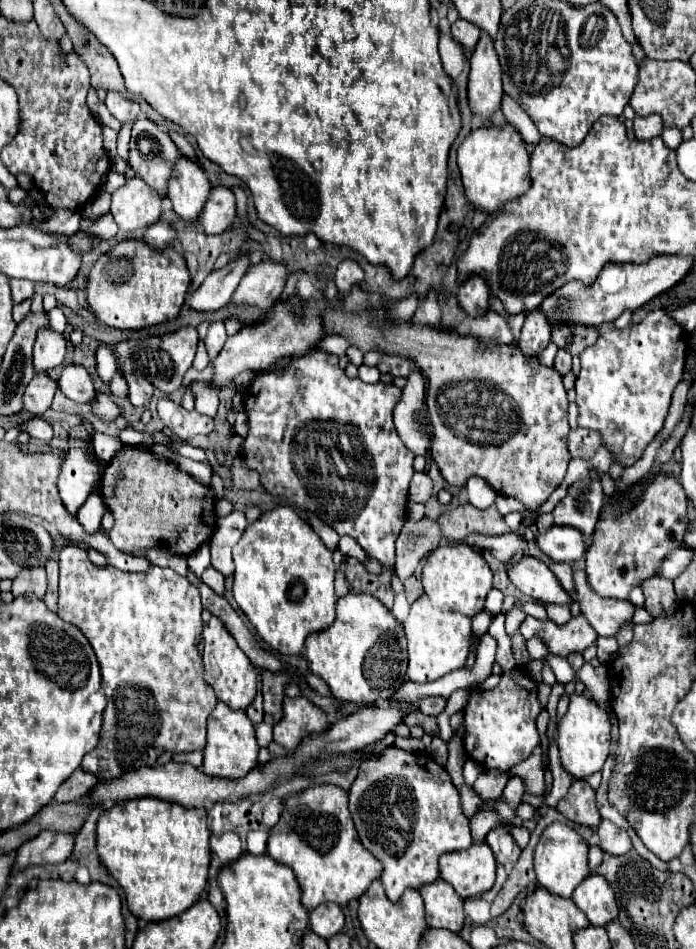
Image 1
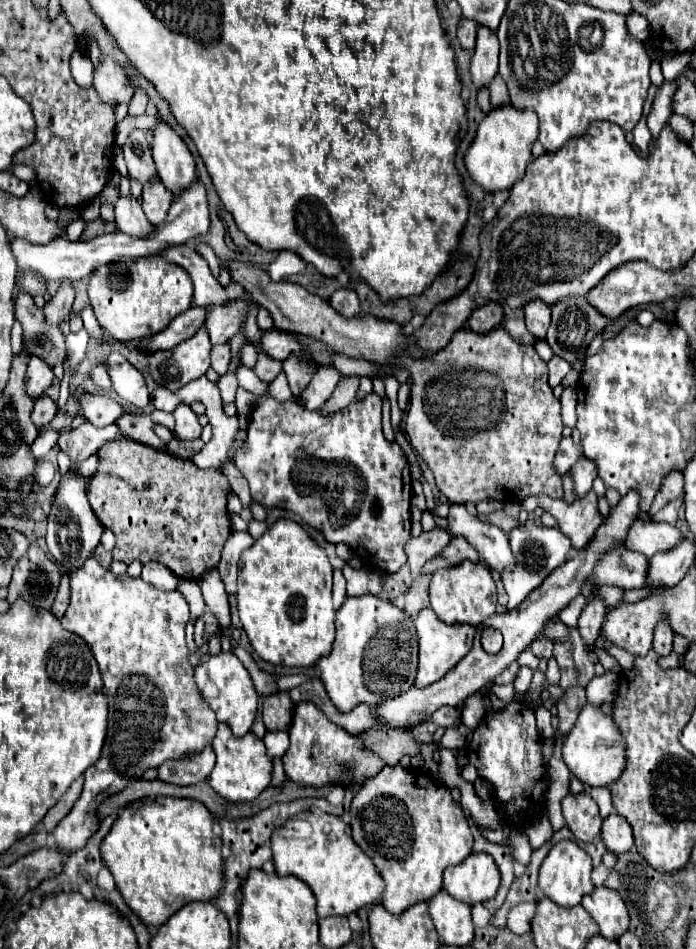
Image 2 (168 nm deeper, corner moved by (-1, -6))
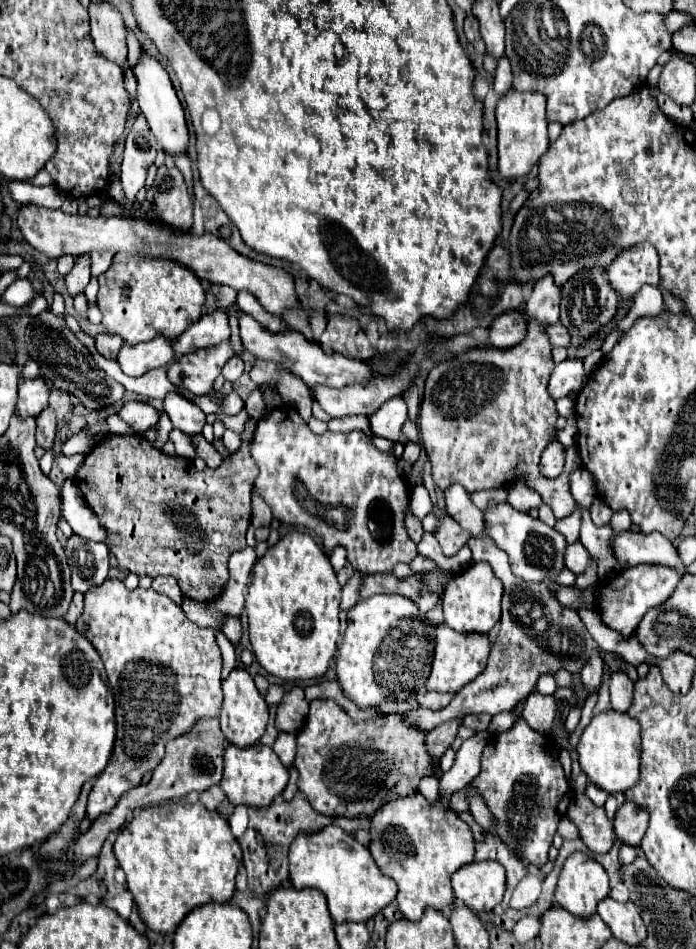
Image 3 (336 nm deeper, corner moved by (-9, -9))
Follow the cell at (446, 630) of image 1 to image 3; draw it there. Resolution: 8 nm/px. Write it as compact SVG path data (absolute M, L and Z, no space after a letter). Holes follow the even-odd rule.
M440 623L436 627L434 637L434 657L432 657L432 673L426 681L428 691L438 693L458 693L466 683L474 681L484 669L490 653L490 641L488 633L456 633L446 623Z

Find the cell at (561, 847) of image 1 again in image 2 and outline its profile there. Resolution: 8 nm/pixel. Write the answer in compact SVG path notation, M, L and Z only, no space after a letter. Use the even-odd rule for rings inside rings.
M570 840L558 842L548 852L548 856L544 858L544 864L540 868L538 886L558 906L566 906L566 908L578 906L580 900L582 900L582 896L586 896L586 894L590 894L594 890L594 882L592 882L592 860L590 860L590 856L582 848L578 848L574 842L570 842Z

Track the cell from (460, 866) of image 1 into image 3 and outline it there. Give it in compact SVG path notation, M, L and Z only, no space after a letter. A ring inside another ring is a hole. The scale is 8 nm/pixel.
M474 861L452 875L452 889L456 899L476 913L492 911L504 897L506 871L498 861Z

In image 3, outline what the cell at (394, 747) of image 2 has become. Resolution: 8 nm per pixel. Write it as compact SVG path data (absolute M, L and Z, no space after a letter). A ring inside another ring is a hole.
M454 719L450 723L442 723L440 727L432 729L432 731L426 731L426 739L424 739L424 745L426 745L426 751L430 753L432 759L440 759L442 753L450 747L450 743L454 741L456 737L456 731L460 727L460 719Z

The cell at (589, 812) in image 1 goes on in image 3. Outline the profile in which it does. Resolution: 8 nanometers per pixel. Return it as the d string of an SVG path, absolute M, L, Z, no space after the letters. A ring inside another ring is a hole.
M578 795L568 807L570 821L578 827L580 839L594 853L608 853L614 841L612 821L606 817L604 807L590 803L586 795Z

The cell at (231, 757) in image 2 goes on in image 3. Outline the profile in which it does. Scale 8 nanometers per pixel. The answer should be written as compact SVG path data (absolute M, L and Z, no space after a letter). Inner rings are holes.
M232 743L224 749L224 777L220 787L232 805L250 805L250 807L268 807L270 801L284 791L288 783L288 769L282 765L272 747L254 743L250 747L236 747Z

